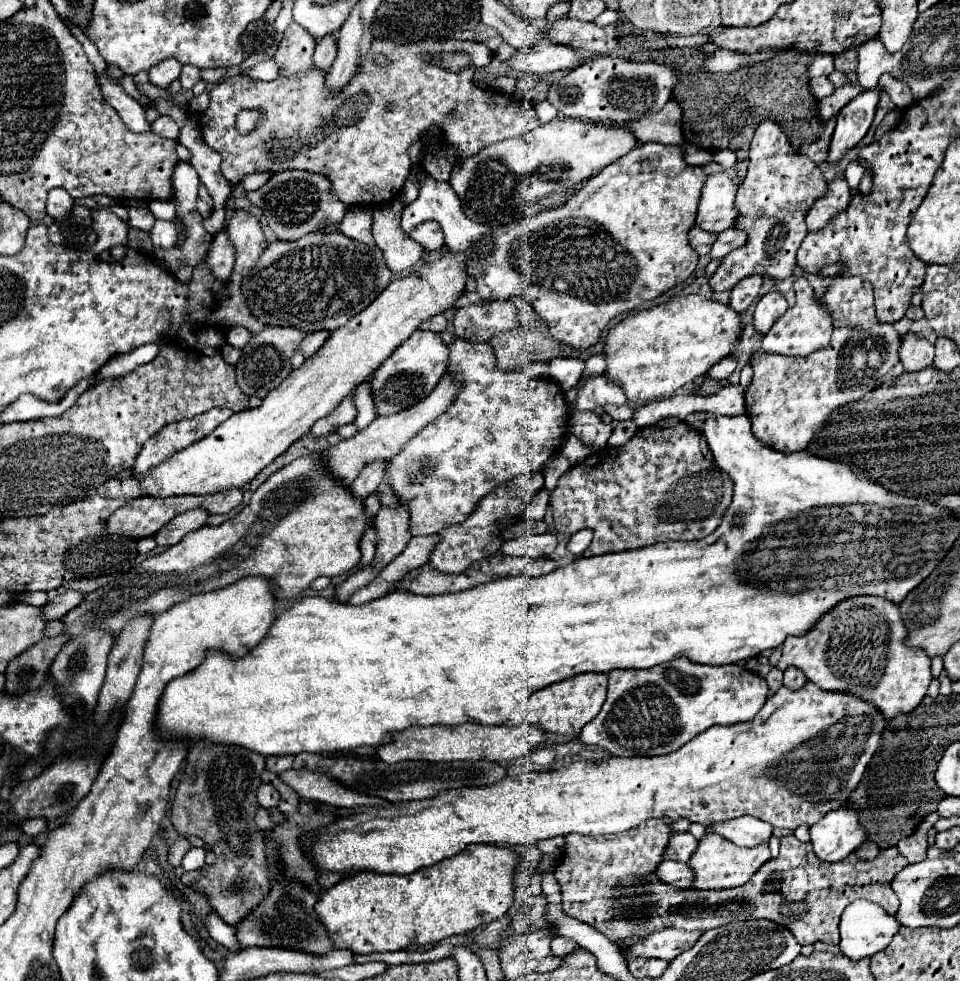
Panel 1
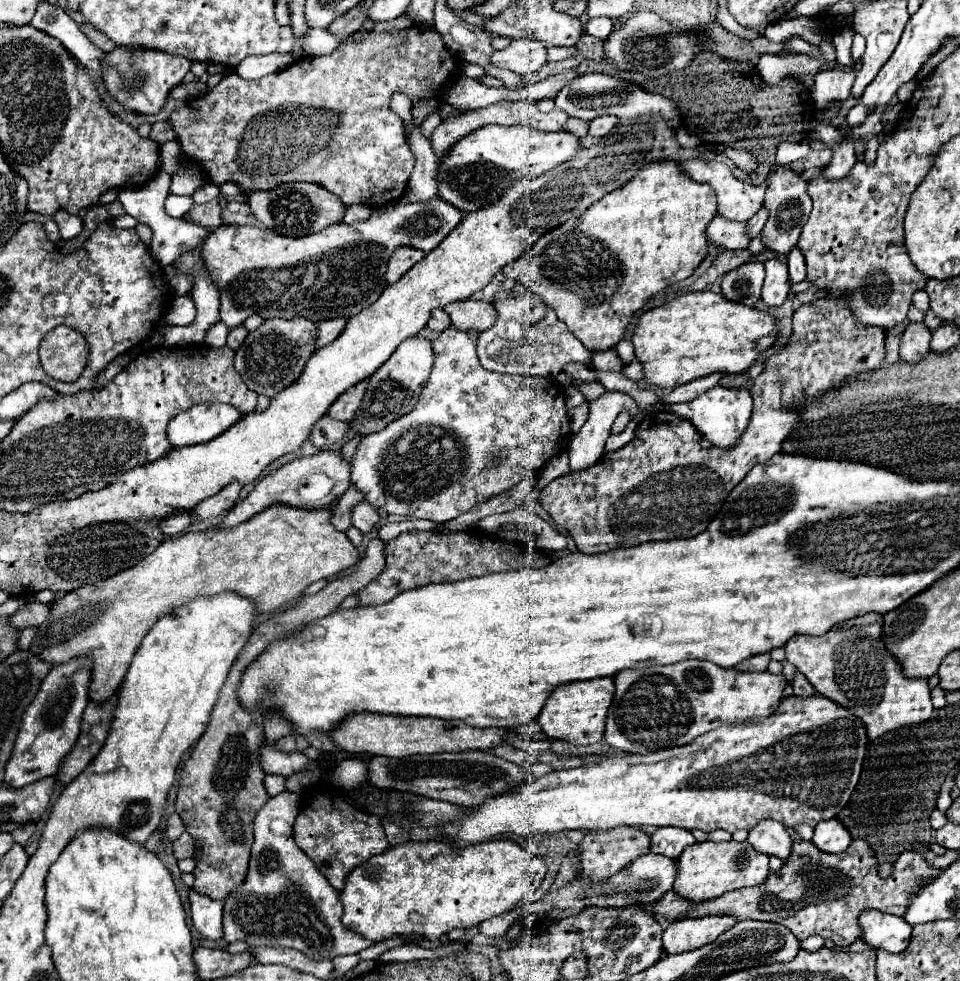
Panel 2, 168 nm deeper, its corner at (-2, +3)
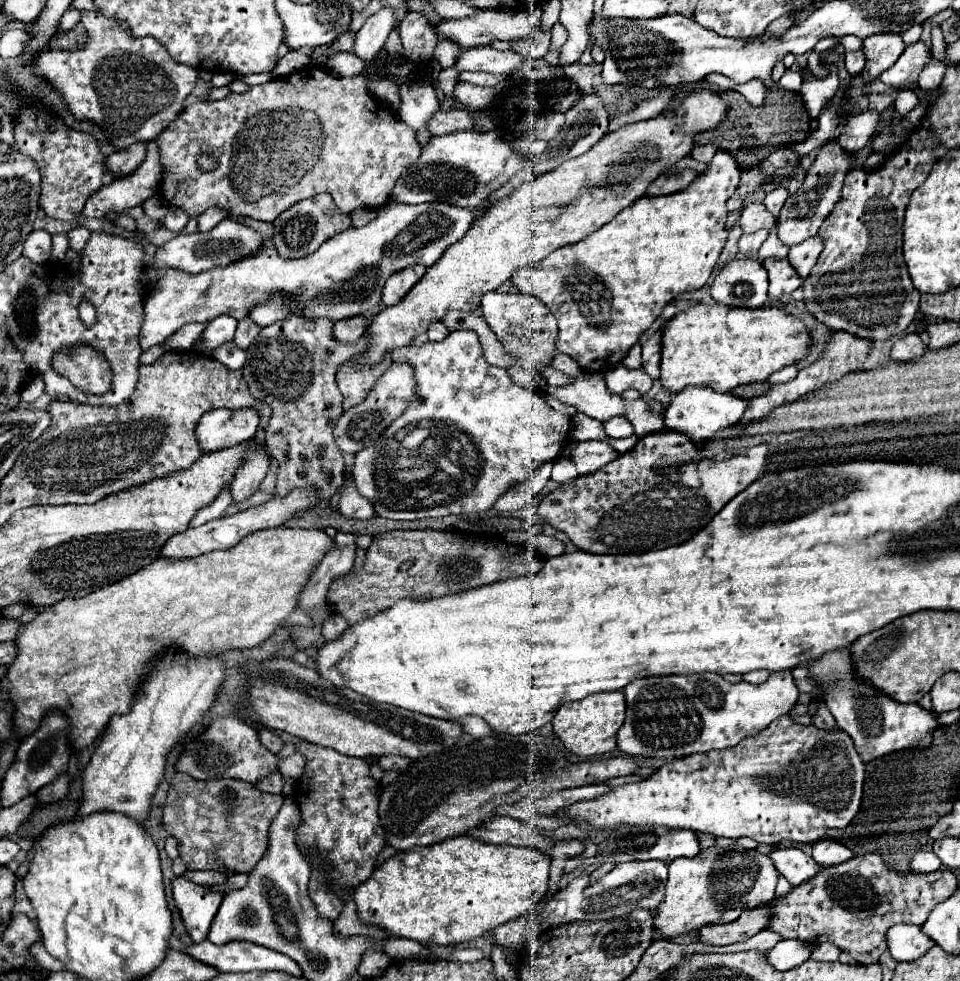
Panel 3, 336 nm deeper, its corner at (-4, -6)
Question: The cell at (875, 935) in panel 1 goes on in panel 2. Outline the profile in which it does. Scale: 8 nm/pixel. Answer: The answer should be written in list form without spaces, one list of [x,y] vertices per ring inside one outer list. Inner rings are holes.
[[[864,910],[858,922],[862,930],[862,940],[874,950],[882,948],[886,952],[898,954],[910,942],[912,926],[900,916],[884,914],[880,910]]]

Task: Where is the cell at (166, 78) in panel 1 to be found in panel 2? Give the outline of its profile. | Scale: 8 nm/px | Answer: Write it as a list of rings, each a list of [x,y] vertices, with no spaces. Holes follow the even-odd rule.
[[[114,48],[114,52],[110,52],[102,64],[102,80],[106,84],[106,90],[128,110],[134,110],[134,112],[142,112],[142,114],[156,114],[164,104],[166,104],[166,96],[168,92],[182,82],[182,78],[186,76],[186,72],[190,70],[190,60],[188,58],[180,58],[180,56],[168,56],[168,54],[162,54],[162,52],[152,52],[152,50],[146,50],[146,52],[132,52],[128,54],[128,50],[122,50],[122,48]]]

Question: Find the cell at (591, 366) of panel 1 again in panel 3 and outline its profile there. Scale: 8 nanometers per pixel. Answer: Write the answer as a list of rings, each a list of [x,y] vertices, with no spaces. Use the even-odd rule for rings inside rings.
[[[636,343],[630,351],[628,351],[628,355],[626,355],[626,359],[622,361],[622,365],[626,367],[626,369],[638,369],[640,367],[640,351],[642,351],[642,347]]]

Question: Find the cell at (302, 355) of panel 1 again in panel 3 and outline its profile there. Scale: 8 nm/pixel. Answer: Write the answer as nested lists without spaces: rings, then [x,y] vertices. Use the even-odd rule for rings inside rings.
[[[354,315],[350,319],[342,319],[342,321],[336,321],[334,325],[334,335],[338,341],[342,343],[352,343],[352,341],[358,341],[366,329],[370,325],[370,319],[364,317],[364,315]]]

